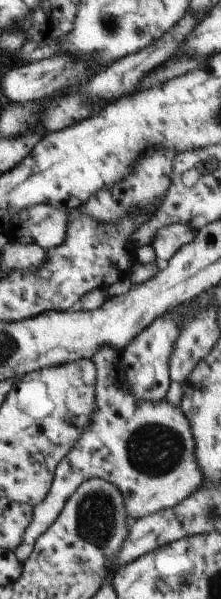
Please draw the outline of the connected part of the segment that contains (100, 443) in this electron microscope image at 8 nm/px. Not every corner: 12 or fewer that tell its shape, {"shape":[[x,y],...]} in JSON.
{"shape":[[104,346],[94,415],[23,536],[34,545],[86,479],[131,522],[202,485],[181,407],[138,399]]}

